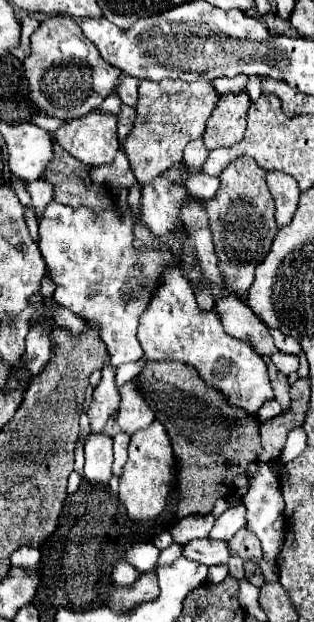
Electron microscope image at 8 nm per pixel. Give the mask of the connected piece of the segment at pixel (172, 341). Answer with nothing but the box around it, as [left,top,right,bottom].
[137,265,273,415]

